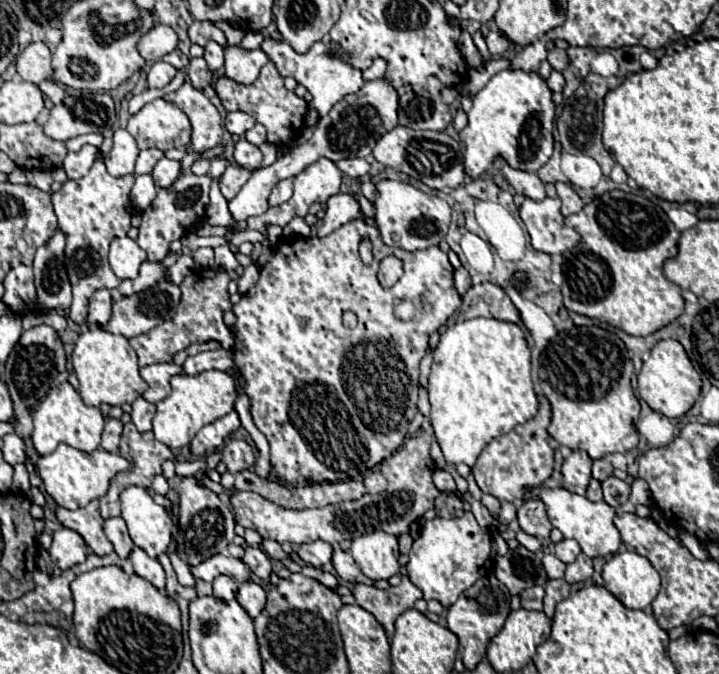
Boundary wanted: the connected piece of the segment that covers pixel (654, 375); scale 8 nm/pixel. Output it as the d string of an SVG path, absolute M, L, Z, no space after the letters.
M674 339L658 341L656 347L652 349L650 357L644 361L642 371L638 373L638 393L640 393L640 397L648 403L648 407L652 411L662 413L670 419L682 417L694 405L694 401L700 395L700 387L702 387L700 375L692 367L684 347Z

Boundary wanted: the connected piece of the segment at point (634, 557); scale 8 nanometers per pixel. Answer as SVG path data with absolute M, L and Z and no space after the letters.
M634 551L612 555L604 569L604 587L628 609L650 611L660 591L660 575L650 561Z

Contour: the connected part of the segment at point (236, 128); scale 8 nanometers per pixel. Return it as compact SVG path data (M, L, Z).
M234 111L234 113L228 113L226 115L226 129L232 133L232 135L244 135L248 129L254 127L254 117L250 117L248 113L244 111Z

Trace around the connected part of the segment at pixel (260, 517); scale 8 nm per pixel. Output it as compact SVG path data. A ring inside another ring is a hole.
M422 433L420 437L410 437L402 443L402 447L386 461L382 461L382 475L388 479L386 495L364 495L358 501L336 503L322 509L304 509L304 511L286 511L258 493L252 491L234 491L232 493L232 509L234 517L242 527L256 529L262 537L274 539L278 543L312 543L312 541L326 541L326 543L340 543L352 541L360 535L372 533L382 529L394 537L400 537L410 531L410 525L418 521L426 511L434 509L434 499L440 495L436 485L430 477L430 445L432 435Z

